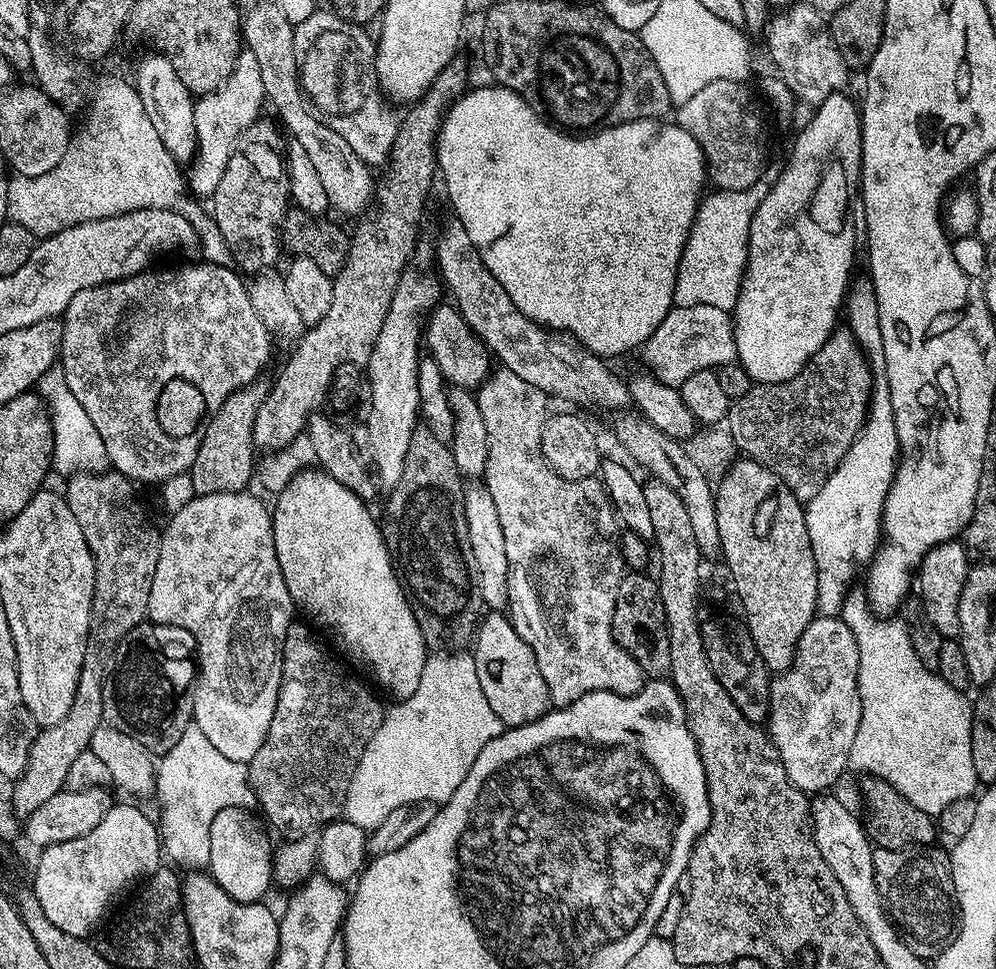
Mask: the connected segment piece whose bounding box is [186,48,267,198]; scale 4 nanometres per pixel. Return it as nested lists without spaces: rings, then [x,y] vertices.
[[[247,48],[241,49],[235,60],[234,70],[228,75],[223,86],[208,92],[194,102],[197,153],[186,178],[189,191],[193,195],[204,196],[204,198],[212,196],[222,180],[223,171],[226,170],[238,138],[261,117],[262,106],[265,107],[266,99],[258,60],[253,51]]]

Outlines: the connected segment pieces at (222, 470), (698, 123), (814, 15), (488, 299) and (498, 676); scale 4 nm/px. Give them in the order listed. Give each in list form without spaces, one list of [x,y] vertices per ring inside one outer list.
[[[264,382],[249,384],[238,392],[232,392],[226,402],[214,414],[206,434],[198,446],[198,454],[190,469],[192,492],[197,496],[218,494],[219,492],[242,492],[254,480],[254,460],[252,452],[257,451],[254,442],[254,420],[258,410],[268,396],[269,385]]]
[[[738,80],[709,82],[694,94],[694,98],[675,109],[675,123],[686,130],[702,150],[707,179],[726,192],[746,190],[765,175],[768,132],[764,129],[764,116],[748,86]]]
[[[807,2],[793,3],[792,7],[777,11],[769,19],[766,29],[768,56],[777,68],[779,79],[790,89],[800,104],[821,104],[830,94],[844,92],[850,70],[832,37],[825,13]]]
[[[455,218],[449,219],[449,224],[445,226],[440,232],[440,241],[436,244],[436,258],[440,262],[440,272],[438,276],[441,281],[446,285],[446,292],[453,296],[451,299],[454,301],[454,306],[462,314],[462,318],[468,323],[474,330],[474,334],[481,342],[486,345],[489,353],[493,357],[496,356],[500,359],[499,363],[510,369],[514,374],[518,374],[518,378],[522,378],[522,382],[530,382],[530,386],[538,386],[538,390],[542,390],[549,398],[555,398],[556,396],[560,400],[569,400],[572,404],[601,404],[604,408],[620,408],[616,410],[624,410],[626,406],[629,407],[629,385],[623,380],[620,381],[610,369],[607,368],[605,361],[593,354],[586,346],[582,346],[579,340],[574,339],[566,332],[554,332],[550,328],[544,328],[538,322],[534,322],[530,318],[526,318],[526,314],[522,314],[522,310],[518,310],[514,306],[514,302],[510,302],[510,294],[506,294],[506,290],[502,290],[502,282],[498,282],[498,278],[494,278],[494,274],[490,274],[490,270],[486,270],[486,266],[482,262],[482,258],[478,254],[478,250],[474,246],[474,242],[470,242],[470,234],[466,234],[466,230],[462,226],[462,222]]]
[[[489,611],[479,621],[474,632],[475,644],[476,649],[471,649],[470,655],[474,670],[478,670],[478,683],[482,686],[482,694],[486,694],[486,702],[490,702],[490,710],[498,714],[504,725],[517,728],[542,718],[550,711],[552,699],[546,690],[542,670],[538,670],[534,650],[522,642],[518,630],[514,630],[511,619],[503,611]]]

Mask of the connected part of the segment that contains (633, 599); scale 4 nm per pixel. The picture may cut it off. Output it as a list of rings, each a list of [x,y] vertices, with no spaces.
[[[644,570],[629,571],[620,583],[620,597],[614,606],[612,630],[616,633],[622,650],[626,650],[634,658],[634,662],[642,666],[645,677],[664,678],[672,671],[668,623],[662,610],[660,585],[646,573]]]

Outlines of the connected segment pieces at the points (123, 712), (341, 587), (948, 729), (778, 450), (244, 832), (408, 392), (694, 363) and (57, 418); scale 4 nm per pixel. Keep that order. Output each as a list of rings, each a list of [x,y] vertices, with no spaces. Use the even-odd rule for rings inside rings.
[[[145,622],[134,626],[134,630],[126,634],[126,638],[114,654],[114,666],[102,690],[102,706],[107,727],[122,730],[122,734],[130,734],[134,742],[142,742],[142,746],[150,753],[163,754],[170,751],[174,742],[178,742],[178,738],[182,738],[184,731],[193,723],[192,711],[198,664],[195,659],[187,660],[184,656],[171,656],[160,645],[156,632],[157,625]]]
[[[323,470],[299,472],[275,500],[276,508],[274,504],[271,509],[274,550],[293,605],[312,616],[311,623],[317,629],[320,627],[322,631],[329,632],[344,647],[345,654],[372,672],[373,678],[386,691],[393,692],[397,701],[410,698],[410,694],[418,690],[418,682],[422,682],[422,670],[430,649],[424,643],[405,585],[394,567],[388,547],[384,545],[381,525],[368,509],[371,507]]]
[[[849,591],[838,613],[840,620],[850,626],[854,642],[858,642],[858,694],[862,702],[862,718],[858,722],[858,734],[854,734],[848,763],[860,774],[890,782],[890,786],[914,802],[918,810],[933,818],[939,817],[940,811],[950,806],[950,802],[972,796],[978,788],[972,761],[973,701],[967,700],[963,691],[948,685],[933,669],[918,662],[914,646],[910,646],[907,623],[892,620],[896,618],[881,618],[868,604],[867,591],[856,591]]]
[[[847,326],[837,327],[832,337],[822,346],[822,350],[818,350],[818,354],[814,354],[814,358],[810,358],[810,362],[796,377],[786,382],[778,382],[777,384],[756,384],[752,386],[749,392],[744,392],[740,397],[733,399],[728,406],[728,419],[726,421],[726,432],[732,440],[741,448],[743,455],[749,460],[757,460],[758,463],[766,465],[770,470],[774,470],[782,478],[782,482],[796,495],[802,502],[807,502],[814,498],[814,494],[818,494],[818,490],[822,490],[822,486],[830,478],[832,471],[842,462],[842,458],[846,454],[846,450],[850,450],[850,446],[854,442],[854,438],[860,434],[864,420],[868,416],[868,399],[872,396],[872,368],[868,365],[868,358],[858,346],[858,342],[854,338],[854,334]]]
[[[247,807],[218,810],[218,814],[214,814],[214,822],[210,822],[210,862],[208,868],[211,879],[216,880],[218,886],[222,886],[222,890],[226,890],[226,894],[230,894],[230,898],[234,898],[240,904],[254,904],[263,901],[268,887],[273,887],[274,884],[272,878],[274,844],[268,841],[267,834],[260,829],[261,821],[259,819],[256,821],[248,811]]]
[[[405,271],[394,290],[386,322],[378,333],[378,342],[370,354],[366,371],[372,383],[372,409],[366,421],[366,443],[372,450],[376,463],[376,479],[385,489],[391,490],[402,478],[406,466],[406,450],[410,450],[410,438],[418,427],[420,391],[418,374],[422,363],[422,318],[441,303],[442,284],[428,272]]]
[[[674,306],[666,318],[658,322],[658,330],[650,334],[642,355],[643,367],[662,383],[673,386],[686,382],[686,378],[690,378],[690,374],[698,374],[698,370],[716,370],[721,367],[719,364],[733,363],[736,360],[736,339],[731,315],[718,310],[718,306]]]
[[[60,370],[47,372],[38,385],[39,395],[44,397],[44,403],[52,414],[52,429],[54,430],[54,450],[52,463],[55,471],[79,474],[82,472],[102,472],[109,467],[106,446],[102,442],[102,434],[94,430],[94,422],[90,422],[90,414],[82,410],[82,402],[74,398],[70,386],[64,380]]]

